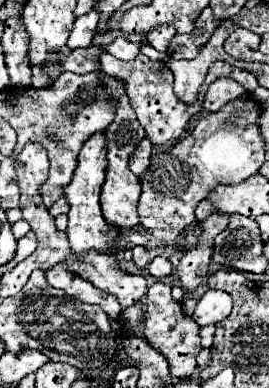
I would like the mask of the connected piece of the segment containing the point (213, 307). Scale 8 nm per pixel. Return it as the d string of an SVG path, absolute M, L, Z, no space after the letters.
M208 288L202 298L198 300L196 304L196 310L192 314L192 318L200 324L200 326L206 326L206 324L216 324L220 320L224 320L232 310L232 298L222 292L222 290L216 290L216 288Z

